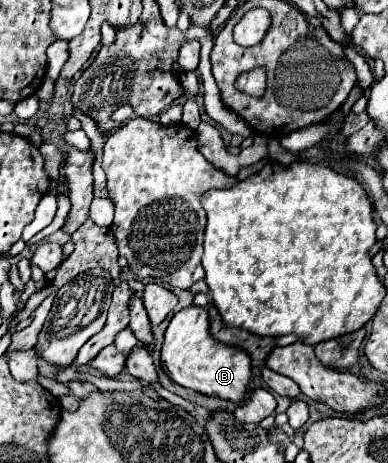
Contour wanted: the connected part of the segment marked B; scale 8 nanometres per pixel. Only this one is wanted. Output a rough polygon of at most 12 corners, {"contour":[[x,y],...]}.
{"contour":[[204,307],[178,311],[162,363],[192,391],[244,403],[250,355],[208,333]]}

